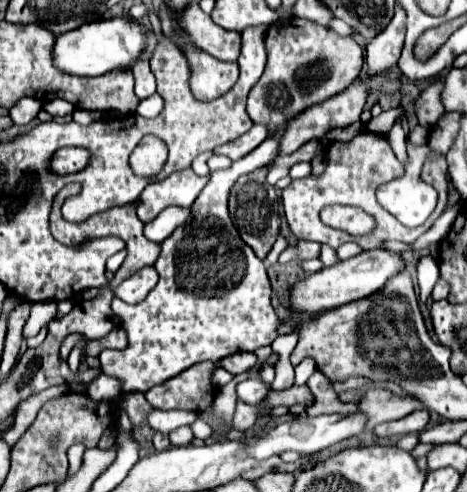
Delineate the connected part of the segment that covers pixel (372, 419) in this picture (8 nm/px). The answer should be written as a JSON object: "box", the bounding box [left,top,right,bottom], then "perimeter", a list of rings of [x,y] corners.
{"box":[358,388,422,430],"perimeter":[[[372,388],[366,398],[360,402],[358,406],[366,416],[368,416],[368,426],[366,430],[372,430],[374,426],[382,424],[382,422],[390,422],[390,420],[398,420],[404,418],[406,414],[414,412],[414,410],[422,410],[422,402],[406,396],[406,398],[398,398],[398,394],[384,390],[384,388]]]}

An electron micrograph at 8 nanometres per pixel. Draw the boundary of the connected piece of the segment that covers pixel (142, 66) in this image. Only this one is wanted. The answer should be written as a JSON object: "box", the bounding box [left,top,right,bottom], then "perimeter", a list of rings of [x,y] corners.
{"box":[132,60,156,100],"perimeter":[[[148,60],[134,62],[132,72],[134,72],[134,78],[136,78],[136,96],[140,100],[146,98],[146,96],[152,96],[156,92],[156,80],[154,80],[154,76],[150,72]]]}

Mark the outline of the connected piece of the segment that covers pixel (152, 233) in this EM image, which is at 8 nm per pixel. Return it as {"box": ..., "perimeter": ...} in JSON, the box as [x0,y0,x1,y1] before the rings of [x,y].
{"box":[144,206,190,244],"perimeter":[[[178,206],[166,208],[152,222],[148,222],[144,226],[144,234],[146,234],[148,240],[160,244],[160,242],[164,242],[172,234],[172,230],[176,226],[184,224],[188,218],[190,218],[190,210],[188,208],[178,208]]]}

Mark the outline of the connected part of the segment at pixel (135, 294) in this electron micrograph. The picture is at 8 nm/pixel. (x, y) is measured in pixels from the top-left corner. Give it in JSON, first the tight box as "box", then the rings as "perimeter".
{"box":[114,266,158,304],"perimeter":[[[144,266],[138,272],[134,272],[134,276],[122,282],[114,290],[114,296],[126,304],[138,304],[148,296],[148,292],[156,286],[156,282],[158,272],[154,270],[154,266]]]}

